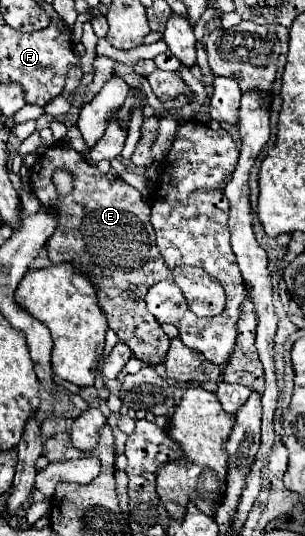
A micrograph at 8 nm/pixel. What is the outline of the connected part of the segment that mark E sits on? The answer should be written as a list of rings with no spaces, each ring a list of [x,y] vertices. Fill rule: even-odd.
[[[56,143],[48,147],[30,169],[30,189],[38,195],[40,205],[56,219],[56,231],[46,243],[50,261],[72,263],[90,277],[110,329],[114,329],[120,341],[132,347],[134,357],[142,359],[146,365],[162,363],[168,351],[168,335],[164,335],[144,301],[154,283],[164,279],[174,281],[182,289],[190,311],[198,317],[214,317],[222,313],[226,301],[224,289],[212,275],[206,275],[206,271],[198,267],[178,267],[176,271],[170,271],[164,265],[162,255],[158,259],[154,229],[150,227],[150,205],[140,191],[124,183],[120,177],[108,181],[104,173],[90,165],[72,147]],[[58,169],[66,169],[74,179],[74,187],[68,195],[60,195],[58,189],[54,189],[52,177]]]

